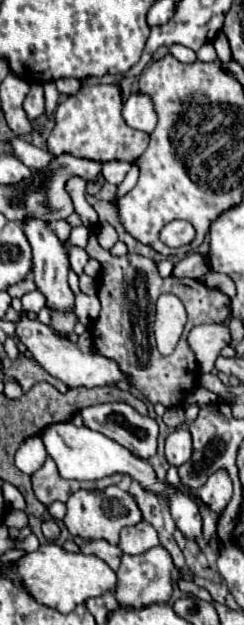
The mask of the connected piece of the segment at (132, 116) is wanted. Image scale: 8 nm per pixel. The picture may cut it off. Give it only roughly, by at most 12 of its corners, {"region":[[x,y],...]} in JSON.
{"region":[[133,91],[123,101],[129,127],[151,133],[157,113],[147,93]]}

